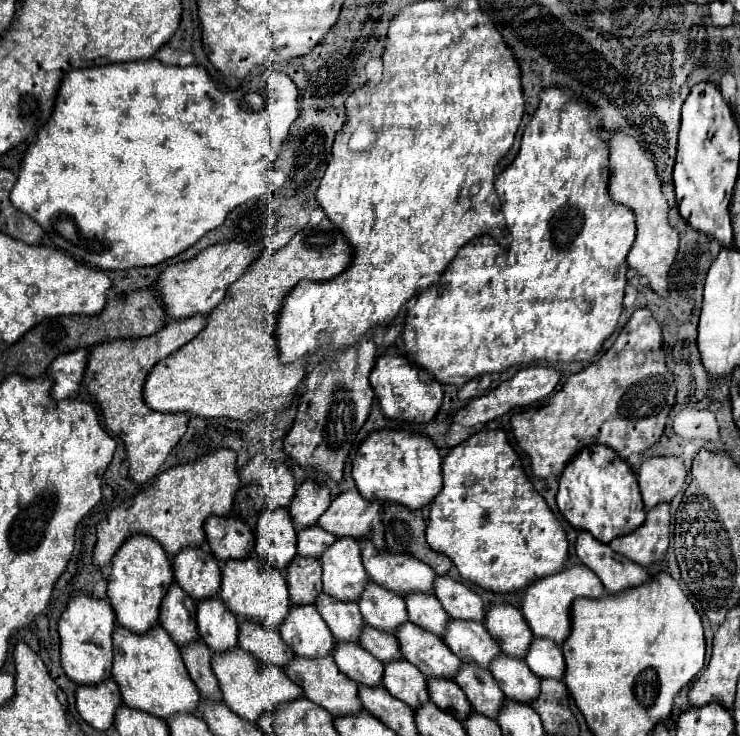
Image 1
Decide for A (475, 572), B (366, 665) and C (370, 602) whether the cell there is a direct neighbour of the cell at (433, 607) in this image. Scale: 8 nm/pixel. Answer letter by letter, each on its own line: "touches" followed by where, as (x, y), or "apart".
A: apart
B: apart
C: touches (406, 609)

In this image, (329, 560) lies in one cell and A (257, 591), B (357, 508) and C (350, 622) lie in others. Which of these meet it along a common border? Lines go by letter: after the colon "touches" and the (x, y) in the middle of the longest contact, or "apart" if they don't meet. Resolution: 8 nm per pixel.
A: apart
B: touches (349, 537)
C: touches (337, 600)

